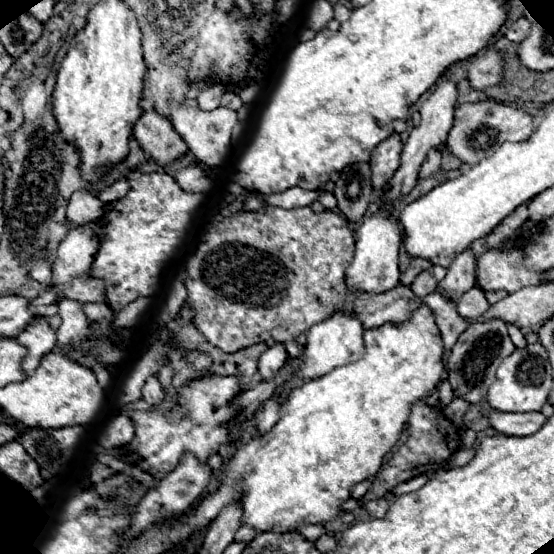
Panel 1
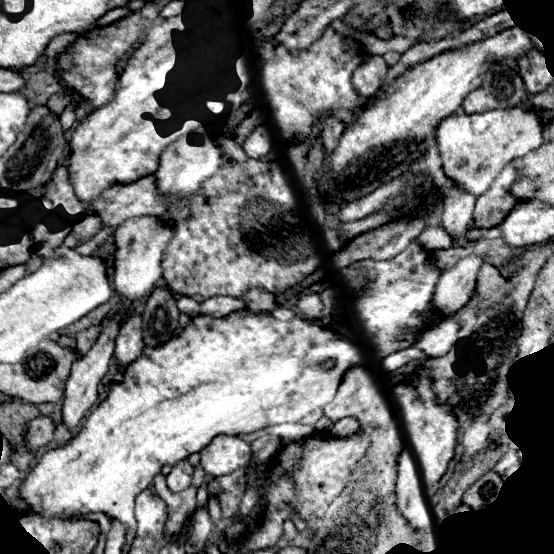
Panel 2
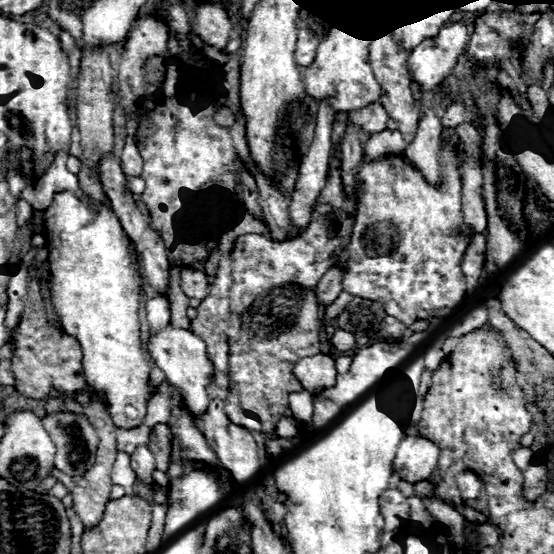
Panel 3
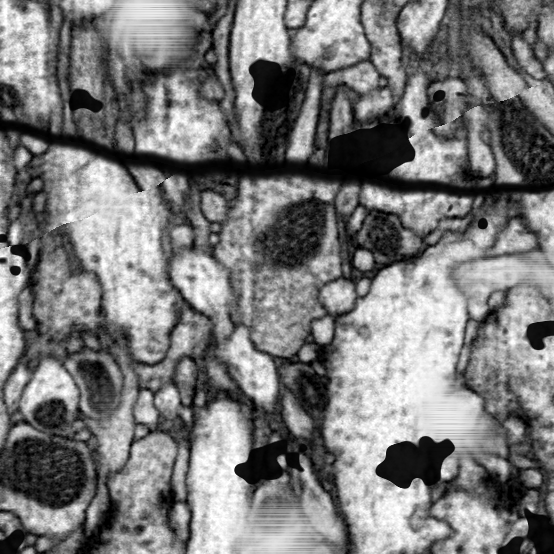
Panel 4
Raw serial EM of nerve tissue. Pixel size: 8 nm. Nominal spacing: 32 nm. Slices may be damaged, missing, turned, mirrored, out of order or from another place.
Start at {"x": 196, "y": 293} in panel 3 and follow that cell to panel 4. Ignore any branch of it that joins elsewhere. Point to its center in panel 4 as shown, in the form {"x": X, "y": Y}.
{"x": 215, "y": 208}

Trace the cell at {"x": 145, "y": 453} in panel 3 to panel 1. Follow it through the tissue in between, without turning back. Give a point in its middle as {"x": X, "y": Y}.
{"x": 460, "y": 276}

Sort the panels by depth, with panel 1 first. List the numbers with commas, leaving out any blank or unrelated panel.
1, 2, 4, 3

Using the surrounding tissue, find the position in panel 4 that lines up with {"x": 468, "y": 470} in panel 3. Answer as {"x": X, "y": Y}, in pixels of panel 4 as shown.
{"x": 513, "y": 417}

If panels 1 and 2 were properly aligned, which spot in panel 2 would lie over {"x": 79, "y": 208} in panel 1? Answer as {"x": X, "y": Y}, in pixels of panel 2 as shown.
{"x": 442, "y": 338}

